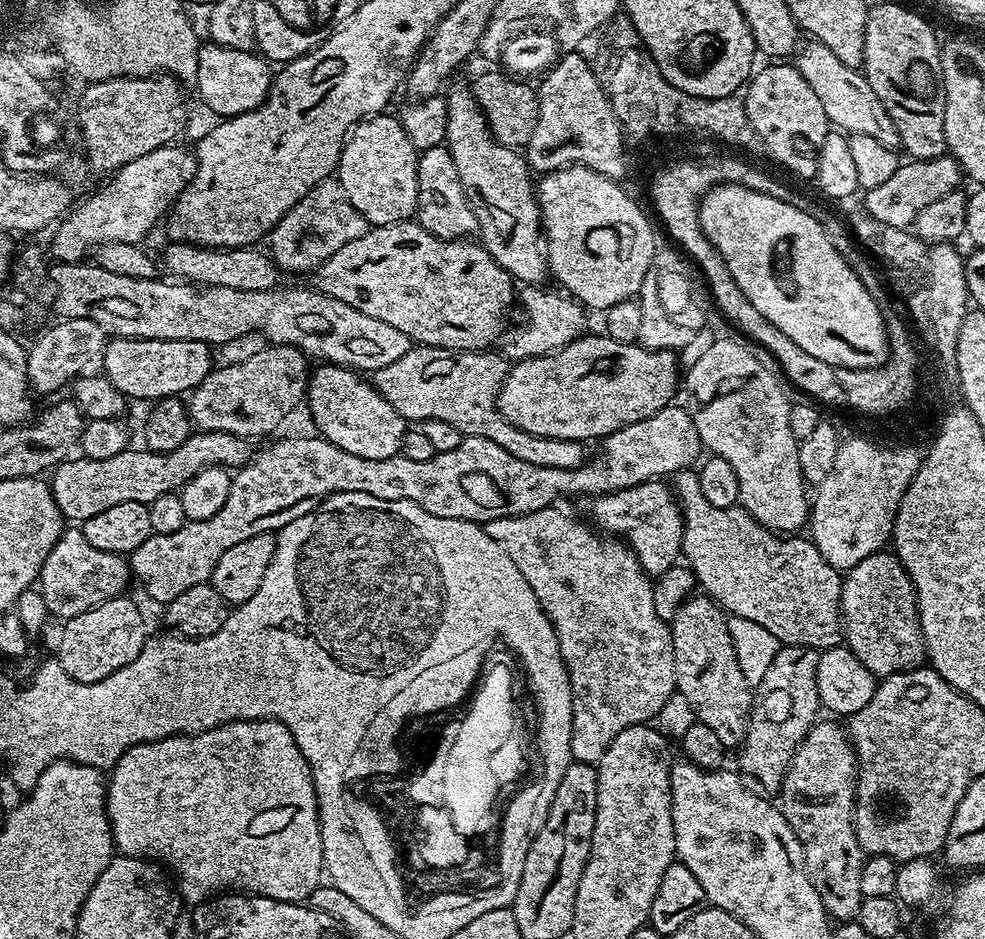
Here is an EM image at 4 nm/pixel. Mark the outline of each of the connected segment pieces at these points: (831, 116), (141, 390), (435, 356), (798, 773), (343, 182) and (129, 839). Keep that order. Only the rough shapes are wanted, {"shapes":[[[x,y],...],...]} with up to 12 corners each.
{"shapes":[[[826,45],[794,66],[829,125],[899,149],[898,130],[863,71]],[[121,335],[103,375],[129,401],[191,393],[213,349]],[[414,346],[371,373],[408,422],[441,420],[513,461],[577,468],[579,440],[500,413],[499,351]],[[812,725],[778,792],[824,894],[862,892],[856,752]],[[395,115],[361,120],[338,165],[369,225],[417,215],[418,150]],[[280,720],[127,748],[115,847],[215,894],[307,901],[312,766]]]}

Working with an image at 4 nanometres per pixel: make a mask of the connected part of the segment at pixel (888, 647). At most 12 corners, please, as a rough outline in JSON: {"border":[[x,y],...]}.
{"border":[[881,550],[840,586],[846,646],[878,678],[925,663],[916,588]]}

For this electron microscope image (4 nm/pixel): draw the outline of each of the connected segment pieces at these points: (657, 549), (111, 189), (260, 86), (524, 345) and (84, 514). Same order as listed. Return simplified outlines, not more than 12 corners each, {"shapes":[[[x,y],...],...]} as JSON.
{"shapes":[[[663,479],[591,501],[649,577],[681,559],[684,517]],[[164,145],[124,164],[55,227],[54,258],[143,243],[196,173]],[[200,45],[194,87],[216,118],[253,112],[274,72],[255,51]],[[522,288],[524,320],[503,335],[507,359],[549,355],[585,335],[573,297]],[[193,431],[169,452],[69,458],[51,473],[60,515],[83,522],[239,469],[249,441]]]}

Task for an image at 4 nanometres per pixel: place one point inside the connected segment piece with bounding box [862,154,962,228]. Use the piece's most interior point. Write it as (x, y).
(917, 183)

